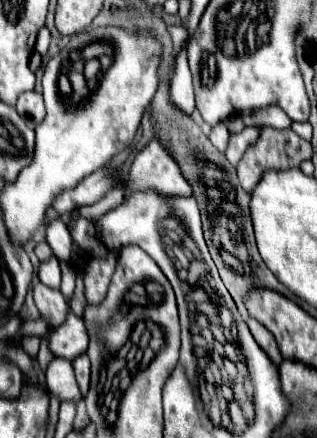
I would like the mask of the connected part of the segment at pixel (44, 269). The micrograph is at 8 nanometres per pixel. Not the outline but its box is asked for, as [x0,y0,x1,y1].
[38,258,60,288]

